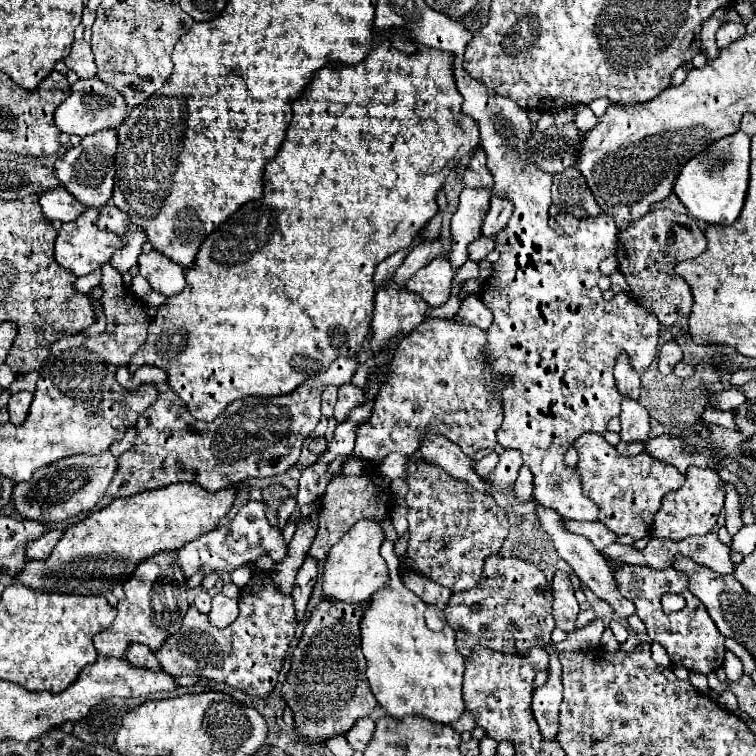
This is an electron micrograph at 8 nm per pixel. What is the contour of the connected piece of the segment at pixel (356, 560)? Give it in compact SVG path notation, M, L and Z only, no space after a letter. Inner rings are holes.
M358 520L328 552L322 580L324 596L342 602L364 602L370 600L380 588L386 588L390 584L390 572L386 560L380 556L380 546L384 540L380 520Z

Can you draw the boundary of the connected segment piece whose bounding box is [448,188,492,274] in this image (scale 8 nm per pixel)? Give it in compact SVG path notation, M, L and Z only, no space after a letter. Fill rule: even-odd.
M464 188L460 194L458 210L452 216L452 240L448 252L448 260L452 264L454 274L468 260L468 244L474 242L482 232L482 222L490 208L490 196L492 192L472 188Z

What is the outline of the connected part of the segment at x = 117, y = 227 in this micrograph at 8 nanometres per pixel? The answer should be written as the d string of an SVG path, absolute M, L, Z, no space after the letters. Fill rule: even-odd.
M108 204L106 208L100 210L100 218L98 218L98 226L100 226L100 228L112 230L112 232L116 232L116 234L124 234L128 224L130 224L130 218L128 218L122 210L114 208L112 204Z

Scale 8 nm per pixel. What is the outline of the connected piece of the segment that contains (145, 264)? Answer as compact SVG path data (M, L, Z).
M156 250L148 254L140 254L138 268L140 274L150 282L152 290L164 296L176 296L178 292L182 292L186 284L184 268Z

